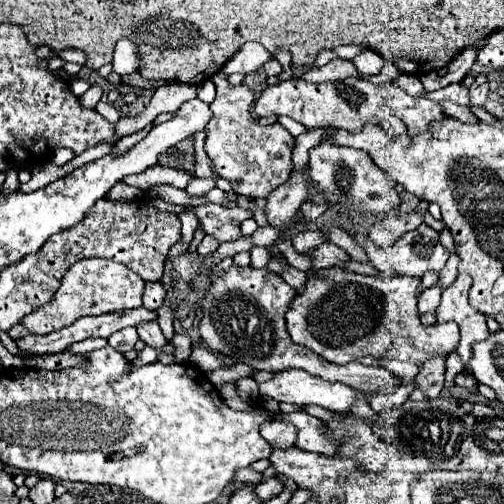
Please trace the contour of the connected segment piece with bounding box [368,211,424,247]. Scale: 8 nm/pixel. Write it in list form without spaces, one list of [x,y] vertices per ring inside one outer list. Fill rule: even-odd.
[[[416,211],[402,213],[402,215],[388,215],[370,227],[368,237],[380,247],[388,247],[404,233],[414,231],[418,225],[422,225],[422,221],[424,221],[424,215],[416,213]]]

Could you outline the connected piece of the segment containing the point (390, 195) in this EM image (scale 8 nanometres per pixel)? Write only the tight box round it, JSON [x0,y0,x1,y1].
[308,139,400,213]

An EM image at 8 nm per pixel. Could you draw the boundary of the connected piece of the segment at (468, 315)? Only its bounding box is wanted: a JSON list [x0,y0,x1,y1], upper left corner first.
[436,273,488,363]

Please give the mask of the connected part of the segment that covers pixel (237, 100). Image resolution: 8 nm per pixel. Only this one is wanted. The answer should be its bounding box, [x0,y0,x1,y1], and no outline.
[206,71,294,199]

